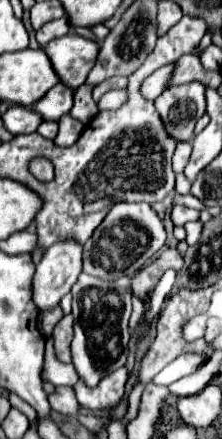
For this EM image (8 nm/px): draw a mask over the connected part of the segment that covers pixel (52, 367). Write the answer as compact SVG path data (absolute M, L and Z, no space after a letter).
M49 337L47 343L45 343L45 363L41 372L41 378L43 381L48 381L59 386L71 386L73 387L77 383L77 373L75 373L75 367L71 363L61 363L57 357L55 357L55 349L53 349L53 339Z

